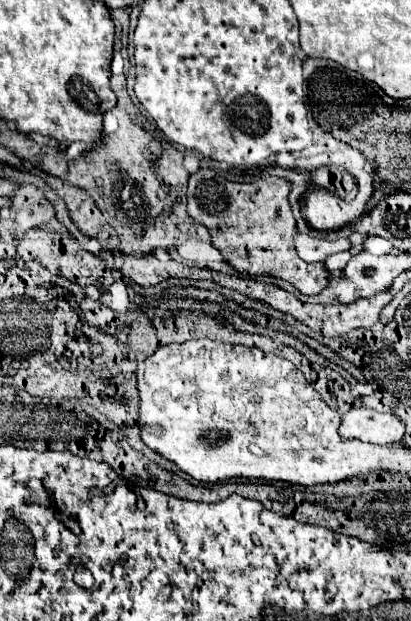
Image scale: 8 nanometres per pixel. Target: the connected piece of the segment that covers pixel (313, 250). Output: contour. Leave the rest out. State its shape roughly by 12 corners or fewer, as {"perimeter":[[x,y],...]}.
{"perimeter":[[296,235],[296,251],[308,261],[324,261],[328,255],[348,251],[348,239],[324,241]]}

